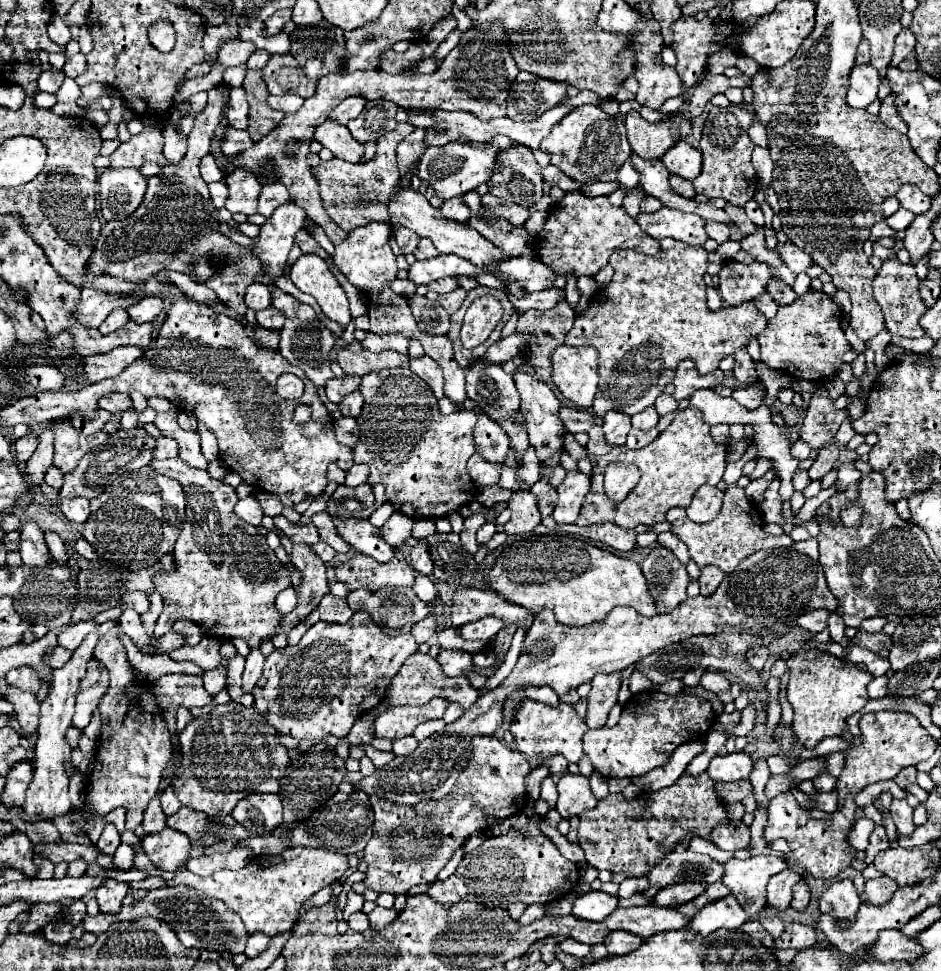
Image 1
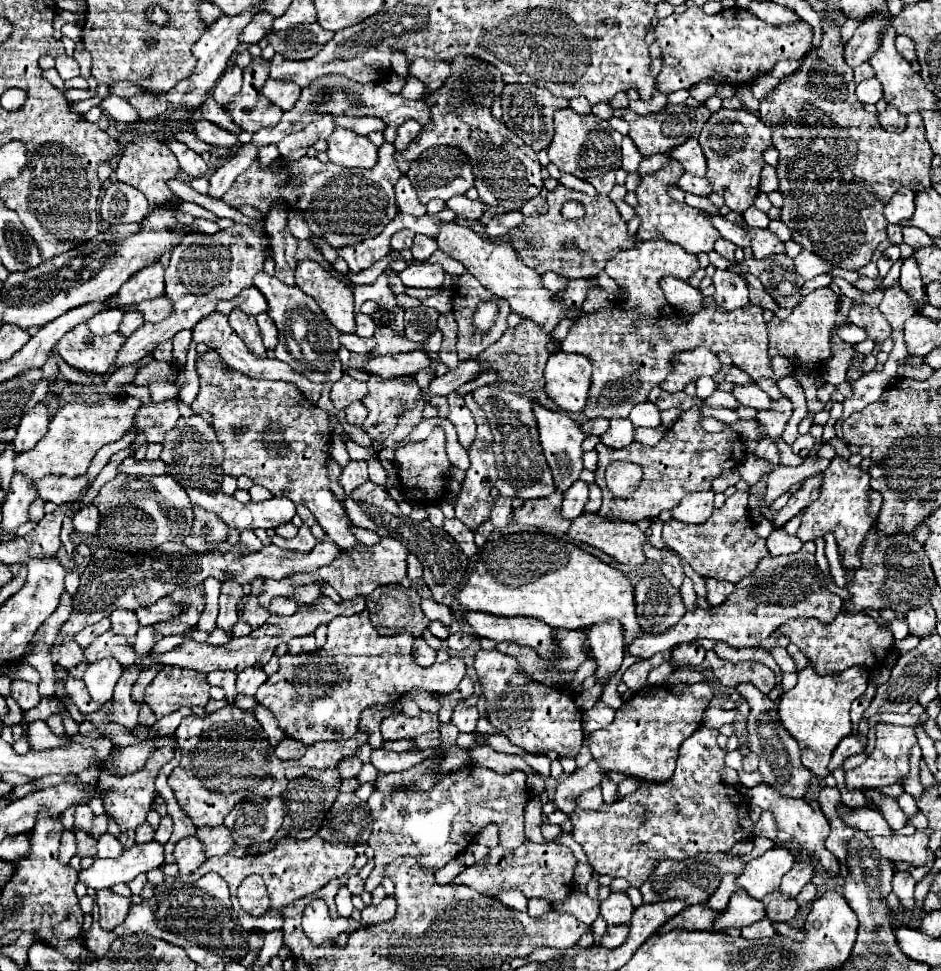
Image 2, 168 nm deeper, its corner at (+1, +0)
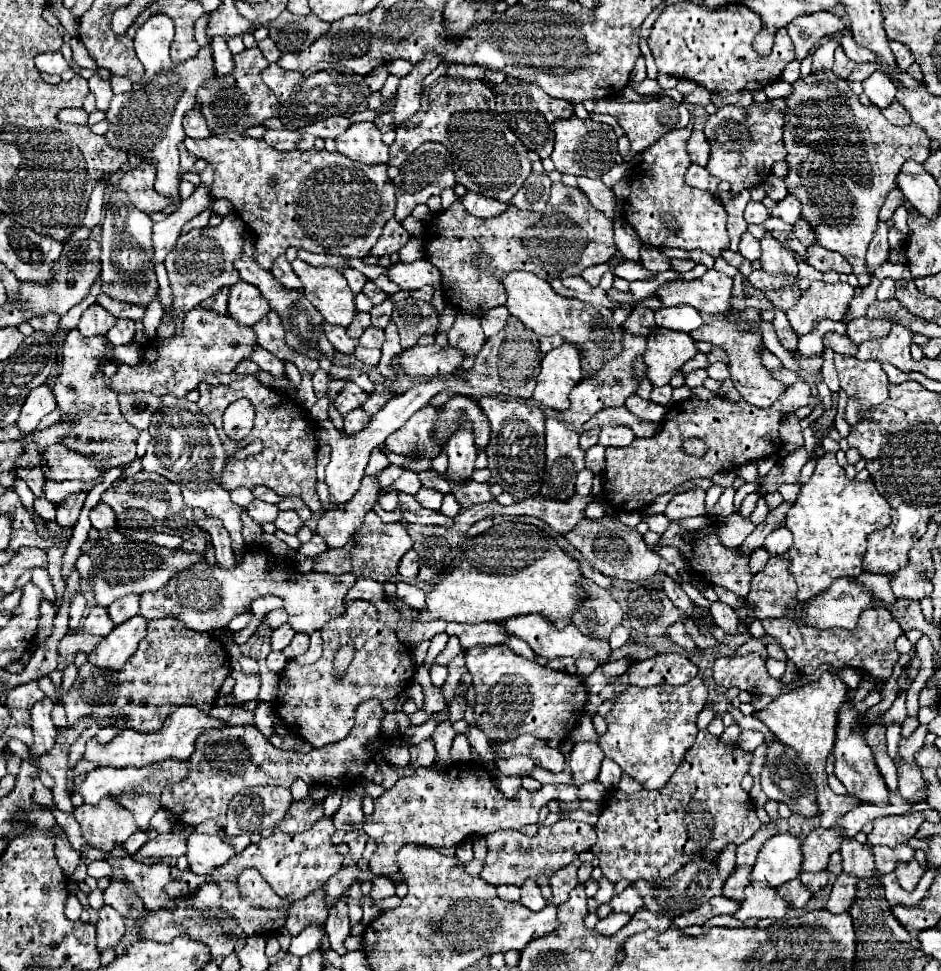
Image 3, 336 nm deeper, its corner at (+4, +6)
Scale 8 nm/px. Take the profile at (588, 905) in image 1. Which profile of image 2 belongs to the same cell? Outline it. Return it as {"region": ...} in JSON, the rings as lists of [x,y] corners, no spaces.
{"region":[[[611,892],[607,900],[601,900],[601,918],[609,926],[627,924],[633,914],[633,904],[625,892]]]}

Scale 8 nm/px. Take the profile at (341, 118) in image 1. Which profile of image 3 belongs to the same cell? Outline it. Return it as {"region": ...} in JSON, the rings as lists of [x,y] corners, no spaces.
{"region":[[[266,130],[264,132],[264,142],[276,150],[292,150],[298,140],[300,140],[300,132],[290,132],[290,130]]]}

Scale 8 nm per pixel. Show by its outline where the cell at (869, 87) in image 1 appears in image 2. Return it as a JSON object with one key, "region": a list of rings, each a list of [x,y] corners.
{"region":[[[869,78],[869,80],[863,80],[861,84],[857,84],[855,96],[861,104],[877,104],[883,98],[883,90],[881,90],[879,80]]]}

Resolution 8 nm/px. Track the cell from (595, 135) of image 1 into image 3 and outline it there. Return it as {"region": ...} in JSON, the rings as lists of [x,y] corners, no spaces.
{"region":[[[572,116],[566,120],[556,120],[554,134],[556,134],[556,144],[552,152],[552,162],[556,164],[556,170],[562,174],[600,178],[616,164],[616,156],[618,156],[616,140],[618,138],[608,124],[602,124],[596,120],[580,120]]]}

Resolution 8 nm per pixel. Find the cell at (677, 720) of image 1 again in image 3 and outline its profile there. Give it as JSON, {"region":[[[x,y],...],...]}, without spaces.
{"region":[[[700,676],[684,686],[652,686],[640,690],[630,686],[616,698],[614,708],[606,714],[608,730],[600,736],[606,758],[614,760],[628,776],[636,778],[646,790],[662,788],[676,772],[684,754],[696,740],[696,716],[708,702],[708,686]]]}

